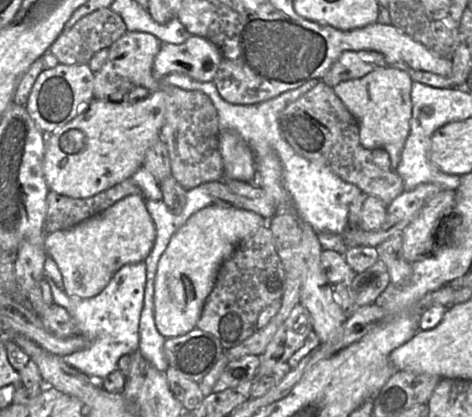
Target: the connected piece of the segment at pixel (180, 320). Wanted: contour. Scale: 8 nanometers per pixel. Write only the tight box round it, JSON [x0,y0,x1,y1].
[154,203,267,339]

